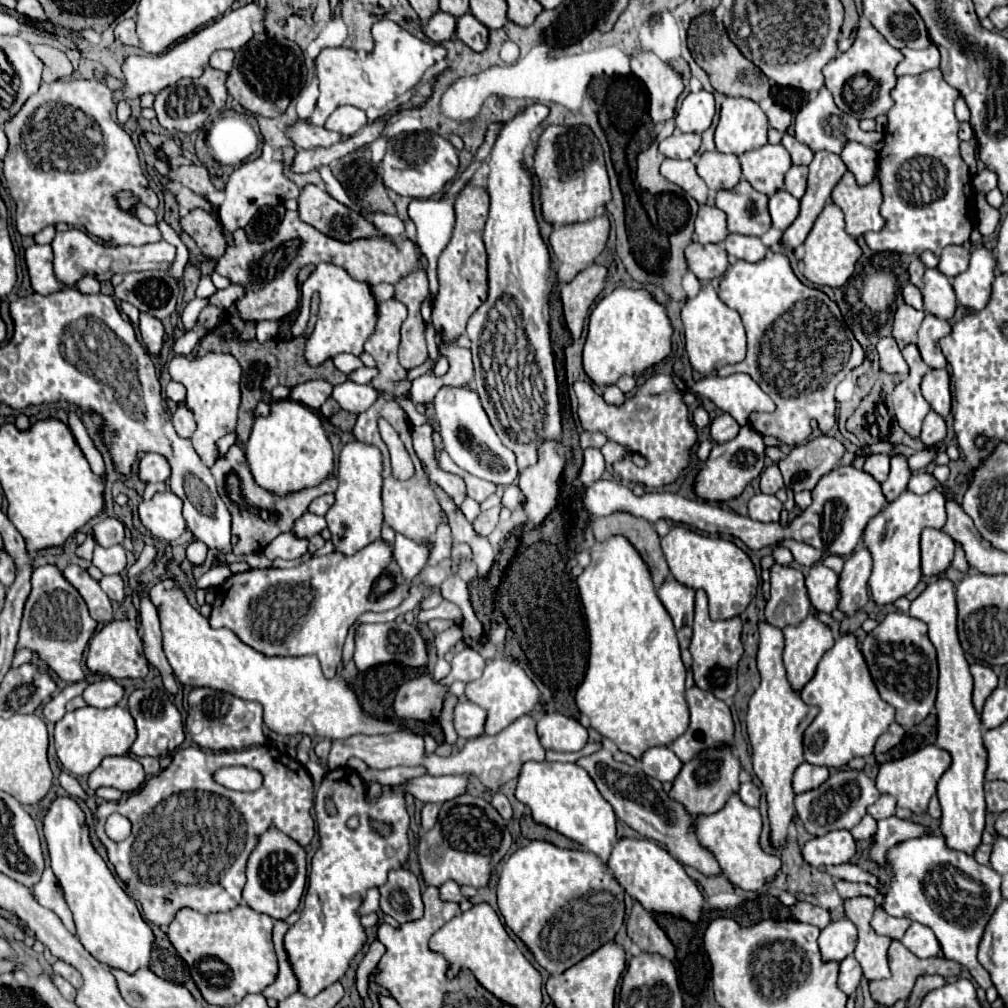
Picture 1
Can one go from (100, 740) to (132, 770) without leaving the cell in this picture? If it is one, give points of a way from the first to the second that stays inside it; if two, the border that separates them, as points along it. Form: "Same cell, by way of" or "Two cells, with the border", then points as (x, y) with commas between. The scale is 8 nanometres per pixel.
Two cells, with the border (86, 777), (106, 757), (127, 754)

